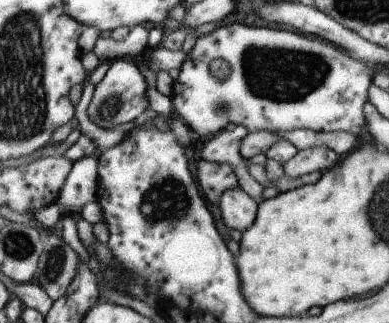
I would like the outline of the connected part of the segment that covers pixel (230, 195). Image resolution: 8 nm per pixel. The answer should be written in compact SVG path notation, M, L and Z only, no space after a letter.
M240 188L227 190L220 198L218 209L223 225L243 232L254 223L257 201L248 197Z

